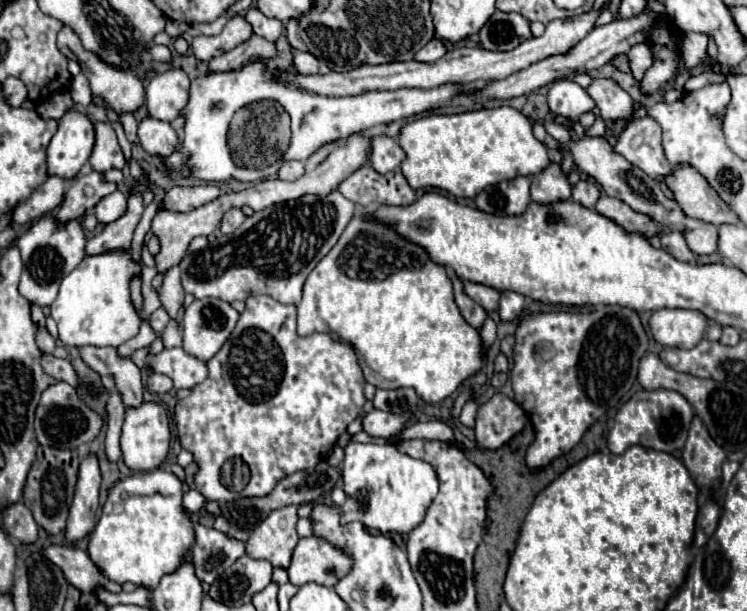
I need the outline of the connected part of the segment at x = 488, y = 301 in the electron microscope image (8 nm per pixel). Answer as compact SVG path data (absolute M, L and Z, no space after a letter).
M463 282L463 292L473 302L477 302L479 306L483 306L487 312L497 310L497 306L499 306L499 292L495 288L491 288L491 286L475 284L475 282Z

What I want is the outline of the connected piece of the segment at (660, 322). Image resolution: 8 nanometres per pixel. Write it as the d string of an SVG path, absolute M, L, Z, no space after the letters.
M657 310L649 320L653 338L669 348L693 348L703 340L709 318L699 310Z

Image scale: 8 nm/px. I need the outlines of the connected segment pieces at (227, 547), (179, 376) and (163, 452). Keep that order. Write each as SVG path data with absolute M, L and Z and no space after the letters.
M195 524L193 528L195 546L191 548L191 552L197 578L201 582L213 584L219 574L223 574L237 558L245 554L245 544L203 524Z
M165 348L157 356L149 354L147 364L153 368L153 372L169 376L175 390L193 388L207 378L207 364L187 354L183 348Z
M145 402L139 408L129 408L125 412L125 422L121 430L121 452L123 452L123 462L129 470L135 472L151 472L163 464L169 452L169 418L163 406Z

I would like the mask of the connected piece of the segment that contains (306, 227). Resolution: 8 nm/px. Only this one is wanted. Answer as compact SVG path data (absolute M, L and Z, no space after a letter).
M341 192L327 196L303 196L253 212L225 240L213 240L207 248L187 254L181 266L181 284L193 298L219 298L225 302L249 296L271 296L281 304L299 304L301 288L315 264L335 246L355 214L355 204Z

